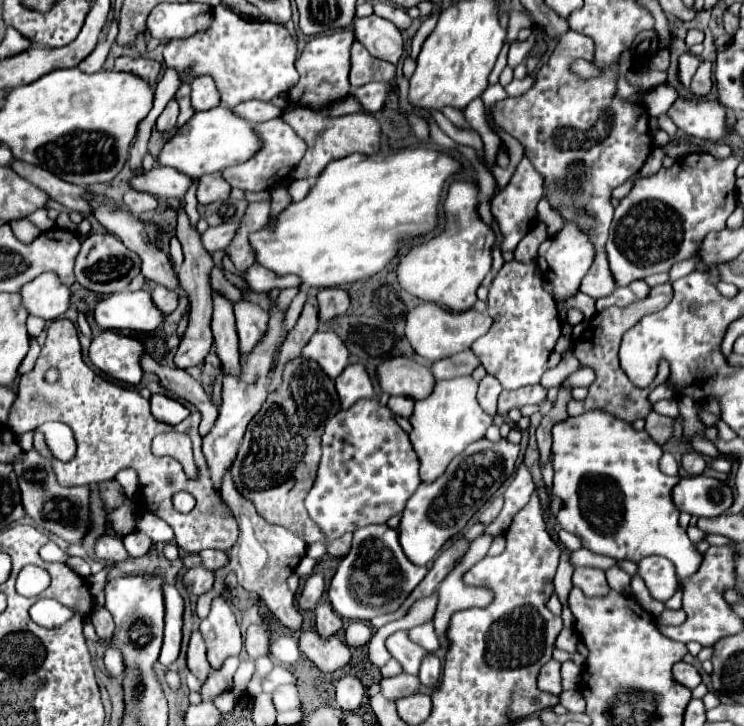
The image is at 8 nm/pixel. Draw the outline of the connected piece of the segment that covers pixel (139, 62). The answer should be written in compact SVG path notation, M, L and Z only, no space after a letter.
M117 58L115 60L115 72L129 72L135 74L147 82L155 82L159 72L161 72L161 64L151 60L151 58Z

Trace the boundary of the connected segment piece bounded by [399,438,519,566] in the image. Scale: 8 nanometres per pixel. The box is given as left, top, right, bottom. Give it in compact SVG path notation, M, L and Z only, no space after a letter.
M481 438L467 446L461 454L457 454L447 466L445 474L439 476L435 482L431 484L421 482L415 494L407 500L405 510L401 514L399 544L405 556L417 566L425 566L429 560L433 560L441 546L449 538L459 534L467 526L467 522L475 516L479 506L483 506L483 502L487 502L513 474L517 456L519 456L517 444L511 444L505 438L499 442Z

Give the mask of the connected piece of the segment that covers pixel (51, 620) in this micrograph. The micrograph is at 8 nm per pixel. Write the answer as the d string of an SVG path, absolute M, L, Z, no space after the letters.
M37 600L29 610L31 620L43 628L59 628L77 614L81 612L75 608L67 608L57 600Z

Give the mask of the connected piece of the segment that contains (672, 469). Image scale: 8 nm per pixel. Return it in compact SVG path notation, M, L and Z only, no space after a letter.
M663 454L661 460L659 460L659 468L663 474L667 476L677 476L677 470L679 470L679 464L675 464L675 458L671 454Z

